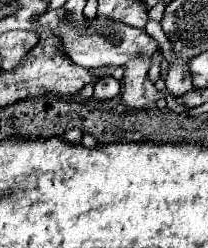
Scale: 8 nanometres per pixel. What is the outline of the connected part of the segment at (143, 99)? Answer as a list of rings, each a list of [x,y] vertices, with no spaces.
[[[131,61],[131,65],[127,65],[125,69],[125,77],[123,77],[123,93],[121,93],[121,103],[125,107],[147,107],[157,103],[159,99],[167,101],[167,106],[176,113],[186,111],[187,106],[179,104],[176,98],[168,93],[166,90],[157,91],[155,85],[147,79],[147,71],[149,65],[147,61]]]

